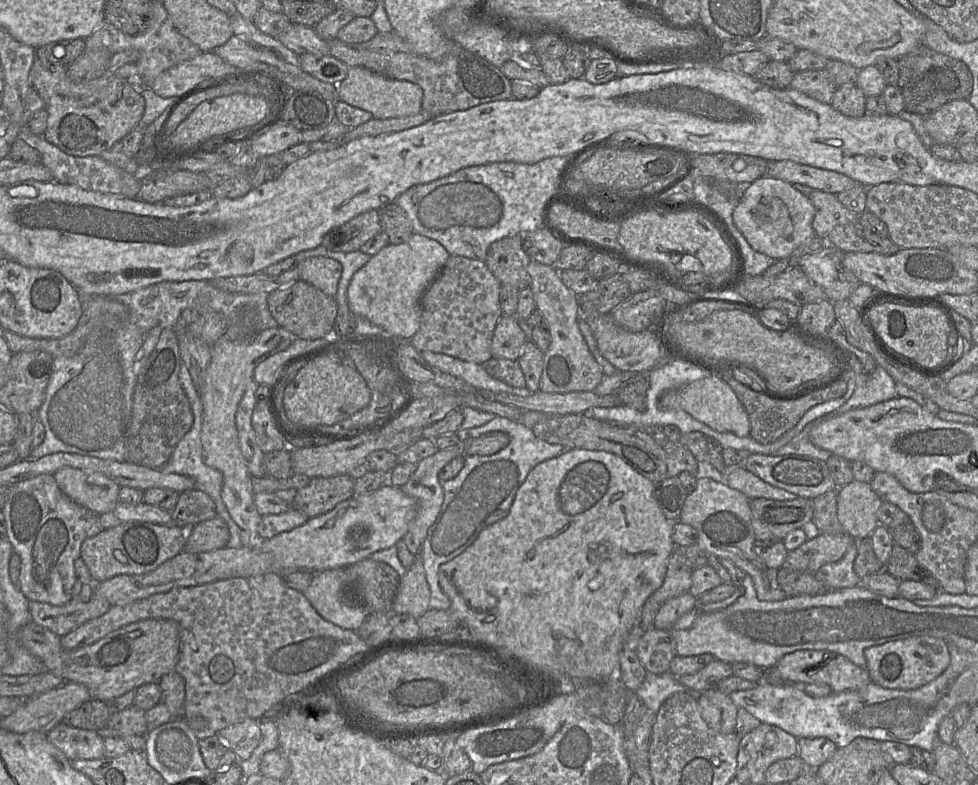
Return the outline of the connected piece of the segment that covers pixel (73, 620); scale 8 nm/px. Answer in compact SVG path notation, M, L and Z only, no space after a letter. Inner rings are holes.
M93 594L87 602L73 597L62 606L29 600L31 621L63 637L82 624L104 615L111 607L110 602Z

